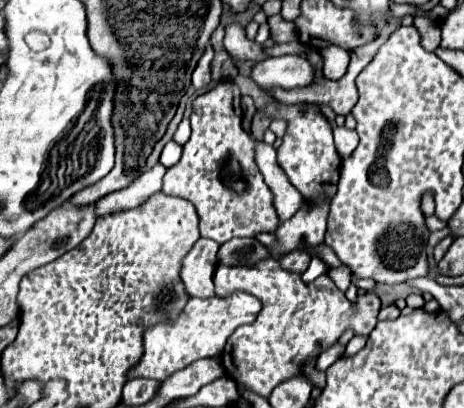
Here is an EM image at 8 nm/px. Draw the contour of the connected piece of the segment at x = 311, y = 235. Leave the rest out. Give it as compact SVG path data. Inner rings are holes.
M302 197L302 205L294 217L284 221L278 231L278 247L272 247L270 253L280 257L282 253L290 253L298 249L300 241L306 241L308 245L320 245L324 241L328 213L330 213L332 199L324 197L322 201L306 199Z

